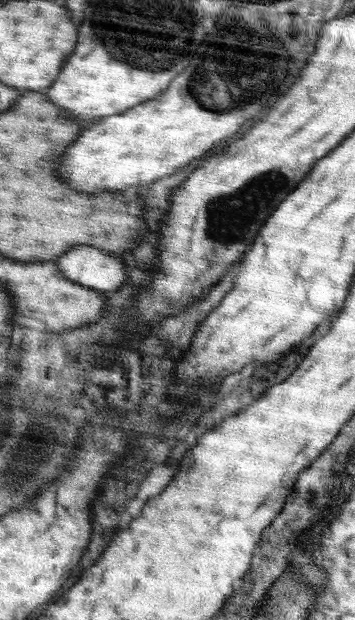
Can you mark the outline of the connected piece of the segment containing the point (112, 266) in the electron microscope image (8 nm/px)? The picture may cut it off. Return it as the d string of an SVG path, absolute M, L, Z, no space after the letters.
M80 245L60 255L56 262L61 274L77 284L94 290L118 291L131 281L128 261L109 250Z

